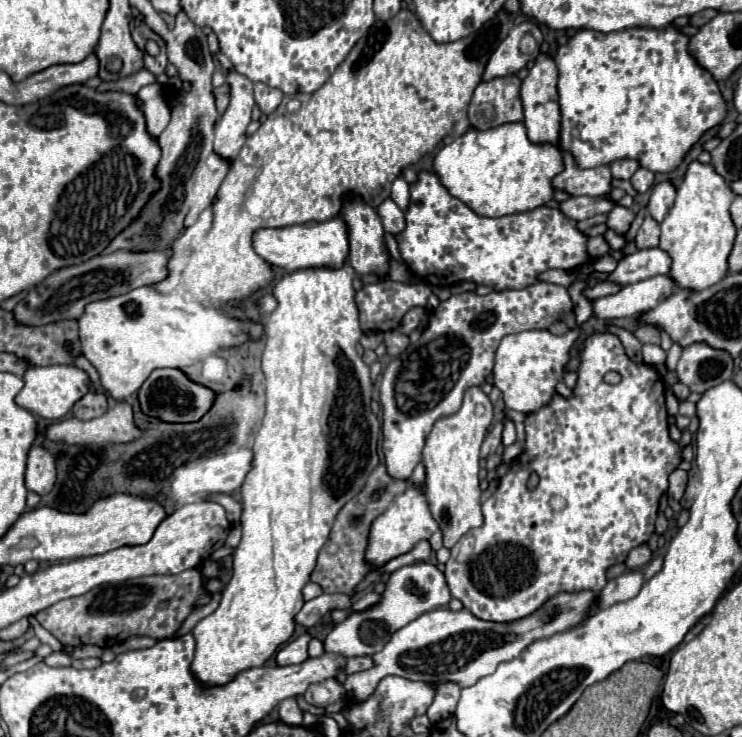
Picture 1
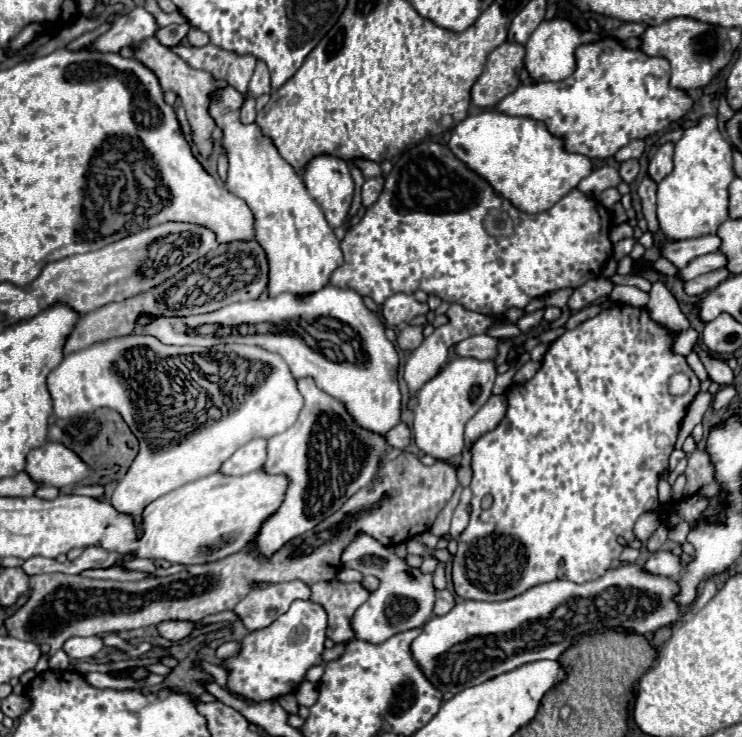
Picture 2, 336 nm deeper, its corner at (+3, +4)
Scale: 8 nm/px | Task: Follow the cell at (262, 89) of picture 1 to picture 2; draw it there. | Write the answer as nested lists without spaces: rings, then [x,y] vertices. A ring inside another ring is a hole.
[[[258,61],[256,65],[256,71],[250,79],[250,85],[248,85],[248,93],[246,97],[252,97],[252,99],[258,99],[260,95],[266,95],[270,93],[270,73],[268,73],[268,67],[264,61]]]

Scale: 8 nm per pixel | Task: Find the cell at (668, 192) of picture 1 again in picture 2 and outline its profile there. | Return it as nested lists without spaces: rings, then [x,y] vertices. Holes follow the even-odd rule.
[[[664,143],[656,155],[650,159],[648,165],[648,175],[660,183],[664,177],[668,177],[668,173],[672,173],[672,157],[674,157],[674,143]]]

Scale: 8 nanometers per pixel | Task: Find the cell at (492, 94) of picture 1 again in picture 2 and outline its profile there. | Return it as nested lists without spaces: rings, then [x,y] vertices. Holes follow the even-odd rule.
[[[502,43],[486,61],[486,67],[472,87],[472,105],[476,109],[494,109],[508,93],[514,93],[524,67],[524,45]]]

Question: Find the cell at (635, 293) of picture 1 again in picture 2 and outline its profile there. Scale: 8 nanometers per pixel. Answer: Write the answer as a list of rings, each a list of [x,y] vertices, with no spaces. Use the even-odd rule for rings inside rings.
[[[720,251],[708,253],[708,255],[704,255],[704,257],[692,259],[684,269],[680,269],[680,271],[676,273],[676,277],[678,277],[680,281],[690,281],[690,279],[696,279],[698,275],[710,273],[710,271],[722,267],[722,265],[726,265],[726,257],[724,257]]]

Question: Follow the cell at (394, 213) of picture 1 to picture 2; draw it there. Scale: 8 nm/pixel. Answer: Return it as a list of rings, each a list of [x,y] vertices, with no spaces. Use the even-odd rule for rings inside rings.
[[[374,177],[374,179],[366,179],[362,185],[362,205],[370,207],[378,201],[380,193],[384,189],[384,179],[382,177]]]

